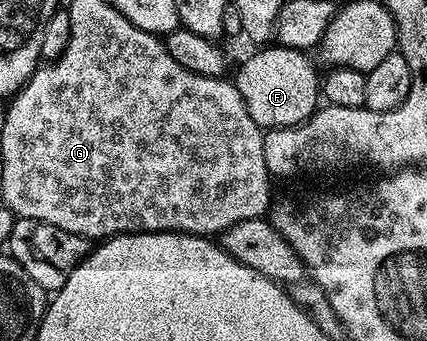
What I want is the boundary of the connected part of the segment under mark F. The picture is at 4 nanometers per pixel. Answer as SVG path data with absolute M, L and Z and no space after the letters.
M276 44L275 49L272 47L259 47L254 50L252 57L247 57L239 65L239 70L233 76L233 83L237 87L237 91L241 95L241 99L245 99L245 107L249 107L249 115L253 115L253 123L257 123L260 129L266 131L269 129L288 129L290 125L301 125L312 120L311 117L315 113L315 108L321 105L321 73L315 70L315 65L310 61L308 54L302 49L286 49L284 45Z

